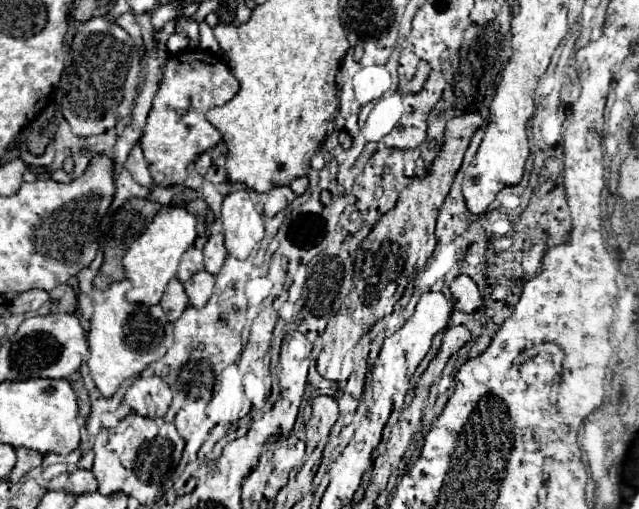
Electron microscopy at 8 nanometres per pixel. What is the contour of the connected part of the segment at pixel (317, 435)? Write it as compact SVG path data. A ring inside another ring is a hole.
M317 396L313 400L313 416L307 422L307 447L305 449L307 457L304 464L307 464L308 454L315 453L317 455L318 470L322 452L327 444L329 430L333 428L337 416L339 416L337 402L331 396Z

